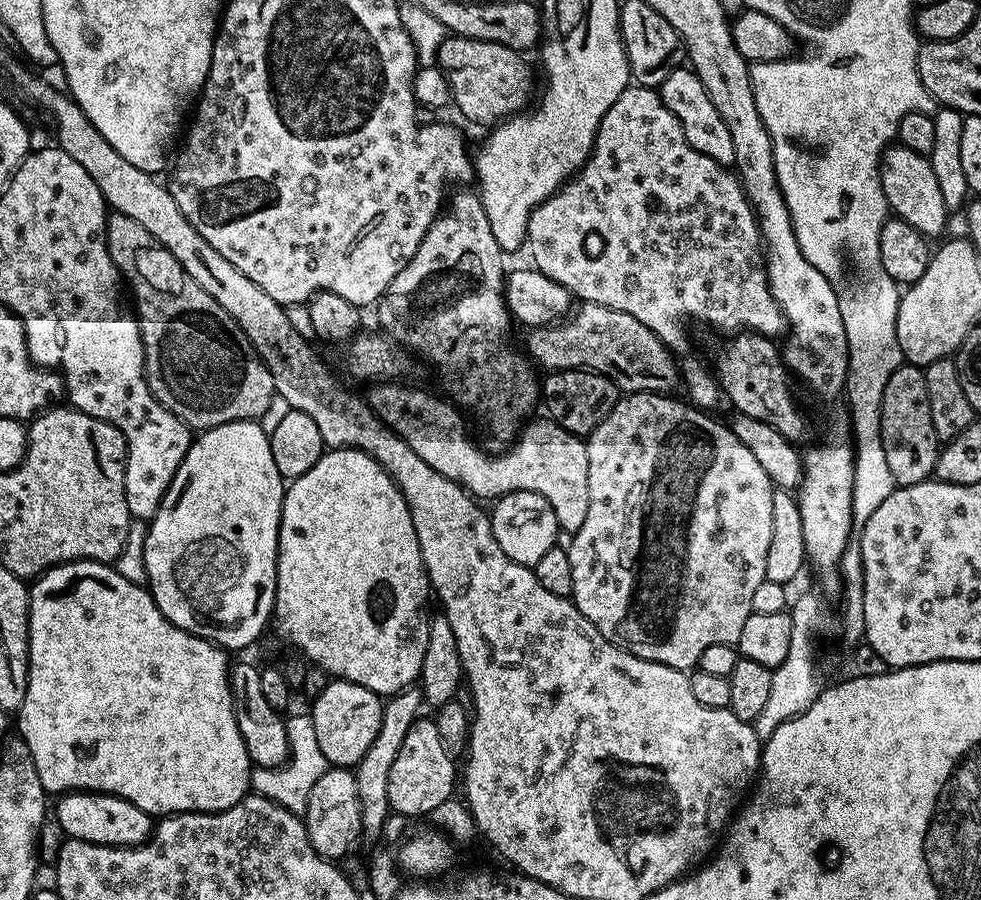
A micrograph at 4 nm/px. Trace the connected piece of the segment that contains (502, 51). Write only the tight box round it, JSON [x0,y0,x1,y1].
[435,34,532,126]

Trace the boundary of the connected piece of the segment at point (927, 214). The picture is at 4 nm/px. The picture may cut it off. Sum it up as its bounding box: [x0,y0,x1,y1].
[880,143,950,238]

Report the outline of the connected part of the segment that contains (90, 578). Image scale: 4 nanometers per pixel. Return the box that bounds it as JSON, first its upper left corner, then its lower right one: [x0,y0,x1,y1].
[18,560,254,818]

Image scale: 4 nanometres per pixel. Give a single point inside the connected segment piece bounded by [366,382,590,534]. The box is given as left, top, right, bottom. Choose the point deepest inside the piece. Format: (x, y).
(545, 458)

